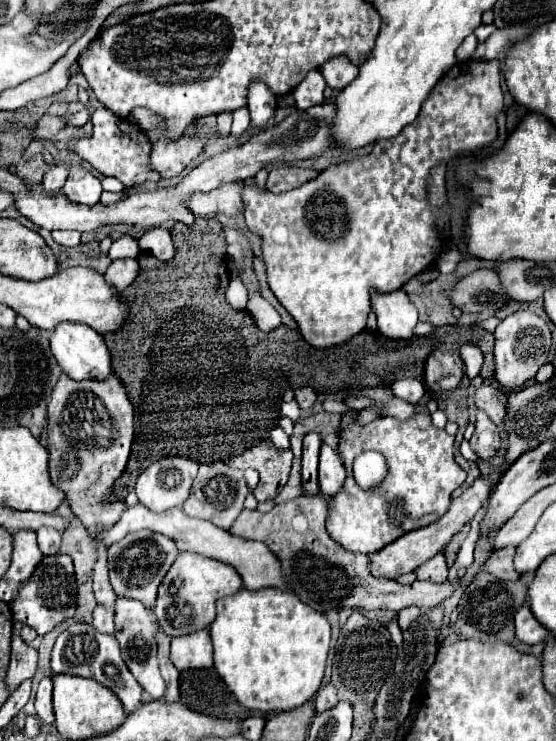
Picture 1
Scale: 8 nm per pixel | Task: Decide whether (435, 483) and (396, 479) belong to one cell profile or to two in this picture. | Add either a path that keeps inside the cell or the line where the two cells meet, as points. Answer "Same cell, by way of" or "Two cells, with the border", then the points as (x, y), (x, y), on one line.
Same cell, by way of (415, 485)

